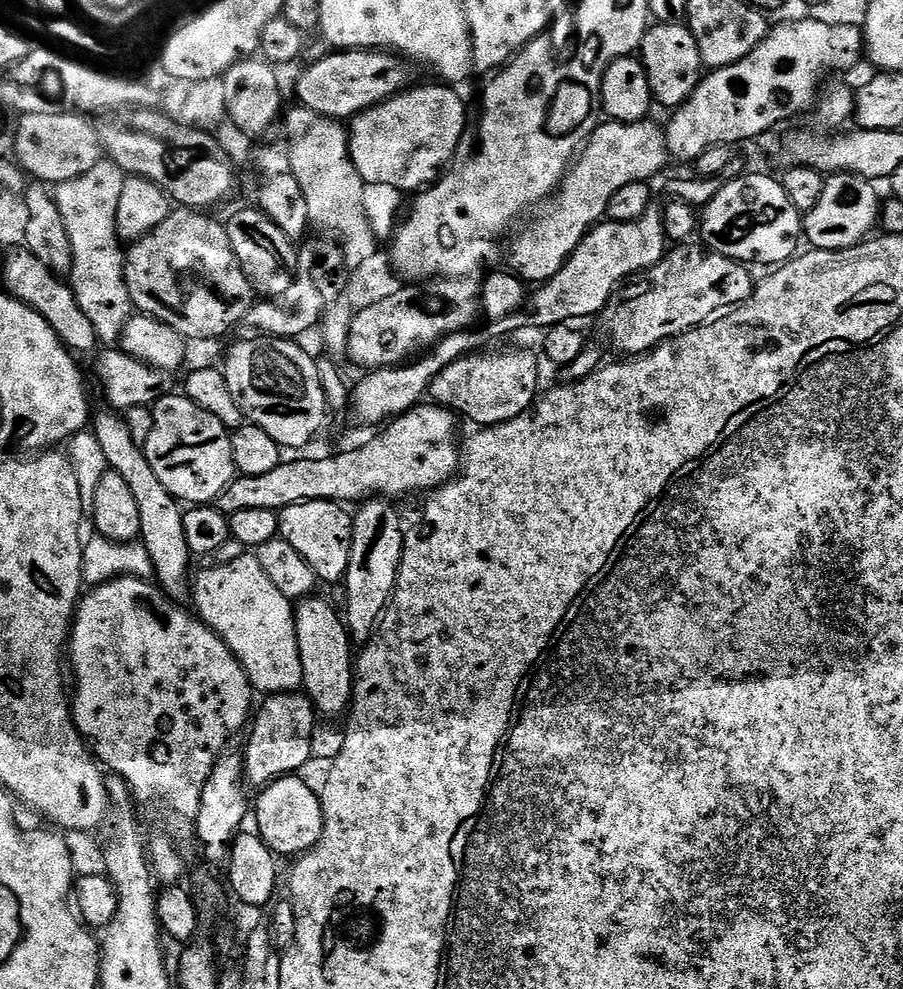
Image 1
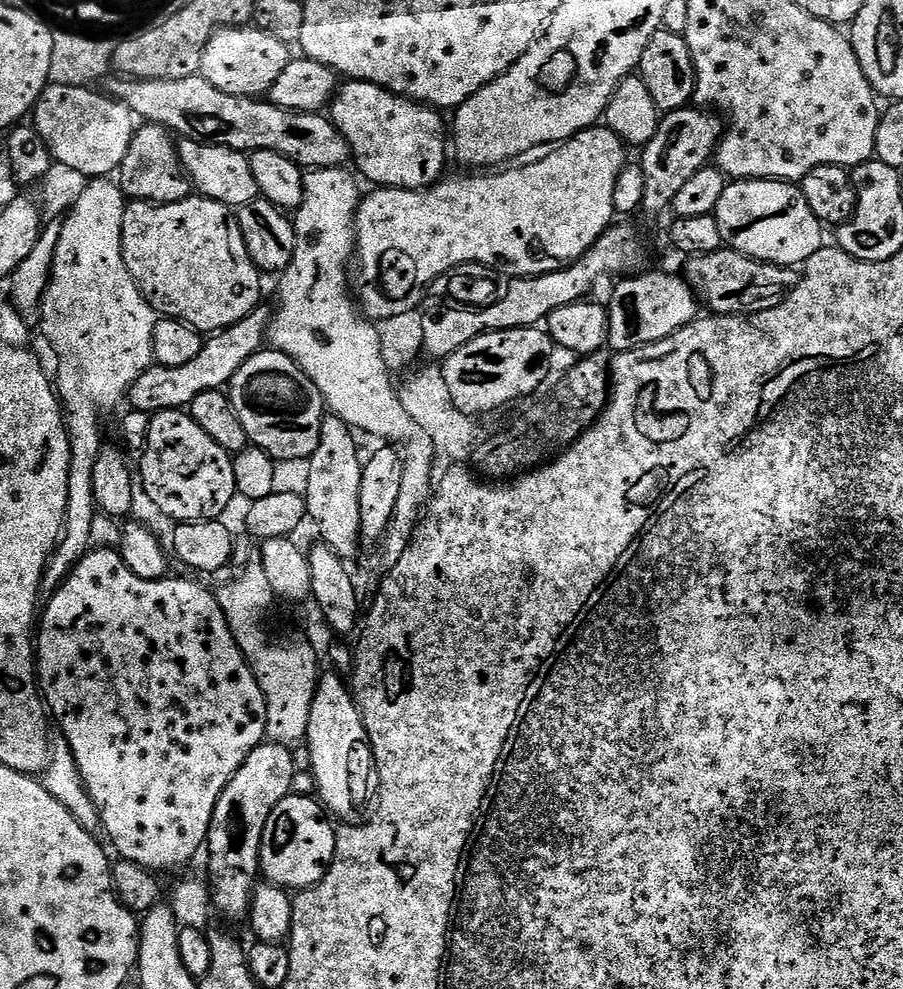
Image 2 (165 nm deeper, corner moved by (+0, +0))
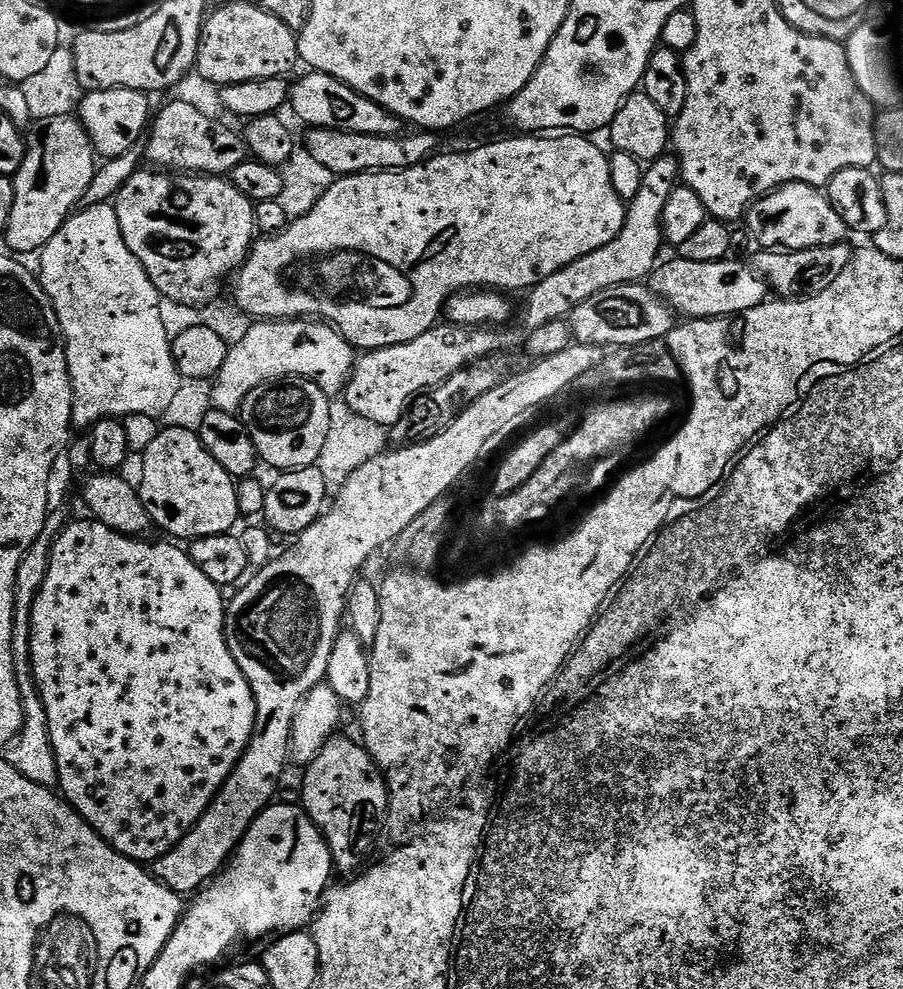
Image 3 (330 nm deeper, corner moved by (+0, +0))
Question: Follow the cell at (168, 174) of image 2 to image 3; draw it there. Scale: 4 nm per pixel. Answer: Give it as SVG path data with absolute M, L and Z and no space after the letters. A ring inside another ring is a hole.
M172 100L150 122L147 163L156 170L171 170L176 174L227 177L244 160L249 159L243 135L227 128L220 120L207 116L188 100Z

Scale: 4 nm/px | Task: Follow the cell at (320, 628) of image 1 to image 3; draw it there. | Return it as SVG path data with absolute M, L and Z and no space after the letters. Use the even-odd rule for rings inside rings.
M337 734L326 742L326 746L314 758L312 763L307 765L304 776L304 800L302 807L308 813L328 841L328 848L332 851L332 859L337 865L344 868L356 868L367 856L376 852L376 843L380 835L385 835L390 824L390 797L388 786L381 769L376 767L372 761L372 755L363 743L347 740L343 734Z

